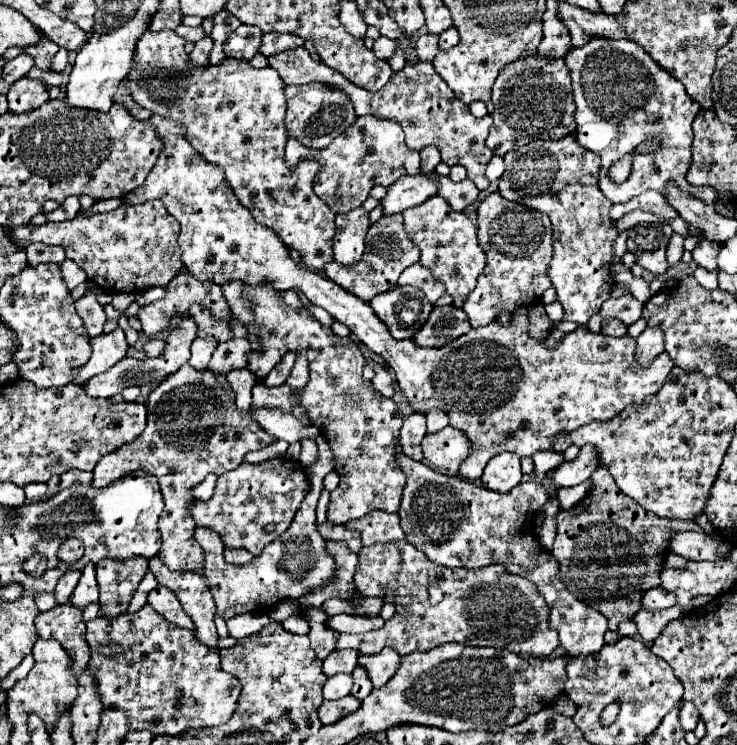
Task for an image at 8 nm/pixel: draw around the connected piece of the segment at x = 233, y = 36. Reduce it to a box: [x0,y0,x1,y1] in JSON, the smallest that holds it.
[223,24,263,60]

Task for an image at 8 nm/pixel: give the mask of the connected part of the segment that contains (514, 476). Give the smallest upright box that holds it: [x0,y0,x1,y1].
[481,452,523,492]

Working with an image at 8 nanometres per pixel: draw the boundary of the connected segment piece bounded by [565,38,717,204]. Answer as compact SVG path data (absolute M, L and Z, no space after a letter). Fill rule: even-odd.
M587 40L581 48L571 48L565 56L565 64L571 72L573 102L575 102L575 140L581 148L595 152L601 158L599 188L611 202L627 202L647 190L665 194L669 182L685 188L697 200L709 200L715 204L717 192L713 188L693 188L687 182L691 164L691 122L701 110L699 104L685 92L685 86L677 82L665 68L661 68L639 44L631 40ZM651 112L651 126L645 114ZM645 140L659 140L659 150L635 156L633 172L627 182L615 184L607 178L609 166L623 154L633 152Z

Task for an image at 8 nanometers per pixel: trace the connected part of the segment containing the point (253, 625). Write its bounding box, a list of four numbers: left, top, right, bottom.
[227,614,269,640]

